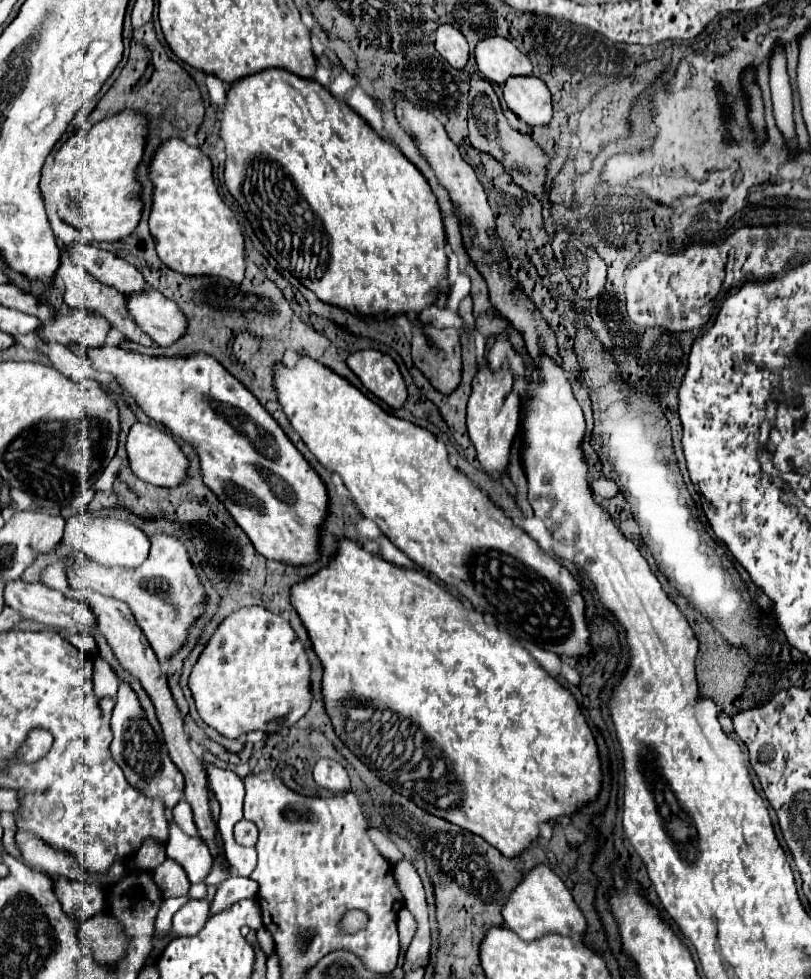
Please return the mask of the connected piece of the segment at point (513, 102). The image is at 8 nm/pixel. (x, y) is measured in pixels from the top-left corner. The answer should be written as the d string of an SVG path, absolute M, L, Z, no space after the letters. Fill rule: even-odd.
M539 77L509 79L503 87L507 107L527 125L543 127L553 119L551 93Z

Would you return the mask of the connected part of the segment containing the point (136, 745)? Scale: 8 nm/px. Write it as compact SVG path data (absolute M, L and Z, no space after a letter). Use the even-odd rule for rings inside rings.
M121 681L115 709L111 717L111 729L113 729L113 743L111 743L111 755L117 761L117 765L123 769L127 781L143 795L147 797L161 797L169 809L173 809L183 799L183 775L177 769L177 765L171 761L169 751L165 743L161 743L149 725L145 711L141 709L141 703L135 695L135 691L129 687L129 683Z

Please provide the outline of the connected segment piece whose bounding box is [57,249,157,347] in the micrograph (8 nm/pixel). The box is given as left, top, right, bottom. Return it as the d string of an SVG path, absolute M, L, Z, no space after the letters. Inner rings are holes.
M61 249L61 263L59 263L59 269L57 269L57 277L65 283L67 291L65 291L65 303L71 307L71 309L89 309L89 311L97 311L99 315L103 315L115 329L119 329L127 339L143 345L143 347L157 347L155 341L141 331L141 327L131 319L129 311L127 311L127 297L121 295L119 291L113 291L113 287L107 287L107 285L101 285L95 277L91 277L83 267L77 267L71 263L69 259L69 253L65 249Z

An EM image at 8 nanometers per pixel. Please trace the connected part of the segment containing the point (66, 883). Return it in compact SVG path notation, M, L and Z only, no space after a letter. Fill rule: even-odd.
M29 865L29 867L53 877L53 893L55 893L57 901L61 903L65 915L69 915L77 921L85 921L105 909L107 903L105 903L103 887L99 887L95 883L79 883L79 881L67 879L57 873L49 873L49 871L33 867L33 865Z

